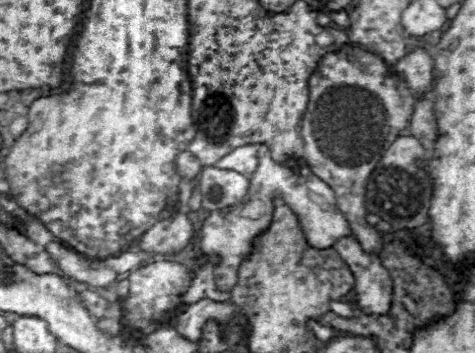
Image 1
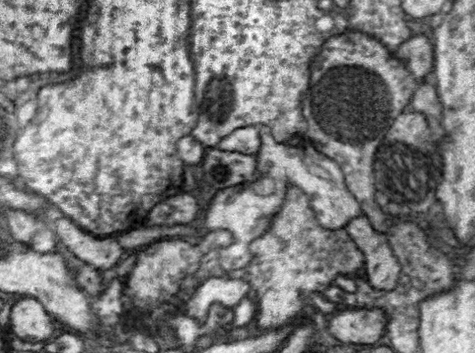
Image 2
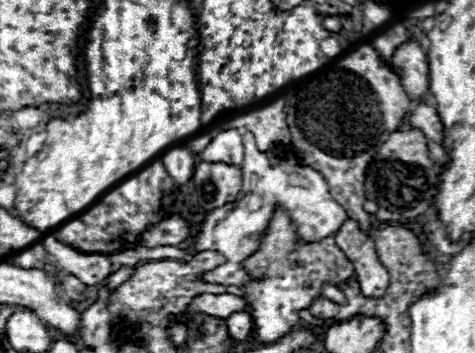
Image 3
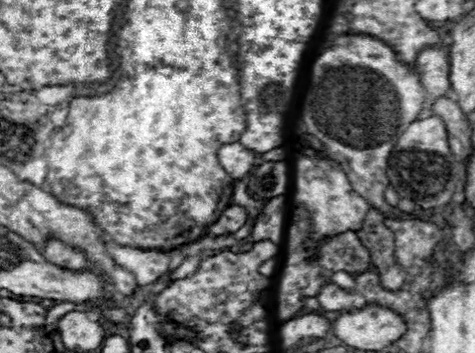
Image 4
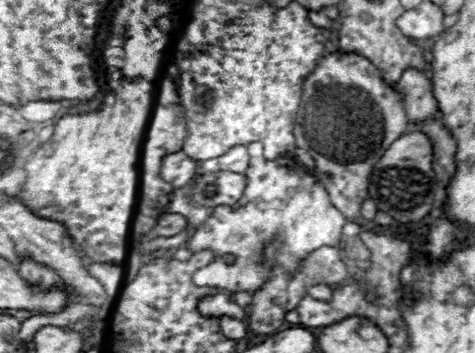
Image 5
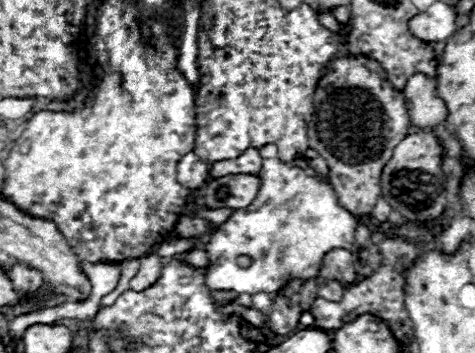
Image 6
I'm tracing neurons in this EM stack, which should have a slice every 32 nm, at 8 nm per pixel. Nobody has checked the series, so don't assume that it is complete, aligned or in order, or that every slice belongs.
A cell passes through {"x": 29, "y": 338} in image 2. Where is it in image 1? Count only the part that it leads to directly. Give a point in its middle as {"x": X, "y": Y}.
{"x": 32, "y": 338}

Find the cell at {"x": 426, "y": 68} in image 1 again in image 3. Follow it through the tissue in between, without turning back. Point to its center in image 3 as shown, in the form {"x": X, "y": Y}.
{"x": 410, "y": 61}

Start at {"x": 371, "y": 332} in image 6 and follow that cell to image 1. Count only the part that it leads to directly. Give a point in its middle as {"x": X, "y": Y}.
{"x": 347, "y": 352}

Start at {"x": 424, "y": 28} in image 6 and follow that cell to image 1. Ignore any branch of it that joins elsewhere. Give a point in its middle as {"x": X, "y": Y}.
{"x": 423, "y": 16}

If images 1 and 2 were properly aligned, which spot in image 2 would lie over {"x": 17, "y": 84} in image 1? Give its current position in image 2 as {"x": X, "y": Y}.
{"x": 23, "y": 68}

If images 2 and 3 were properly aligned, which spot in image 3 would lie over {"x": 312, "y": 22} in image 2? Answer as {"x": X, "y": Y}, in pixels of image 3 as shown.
{"x": 315, "y": 42}

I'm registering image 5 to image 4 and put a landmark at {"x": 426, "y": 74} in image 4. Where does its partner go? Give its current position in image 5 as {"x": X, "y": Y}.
{"x": 409, "y": 91}

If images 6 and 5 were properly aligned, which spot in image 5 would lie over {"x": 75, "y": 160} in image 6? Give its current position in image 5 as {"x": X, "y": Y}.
{"x": 96, "y": 164}

